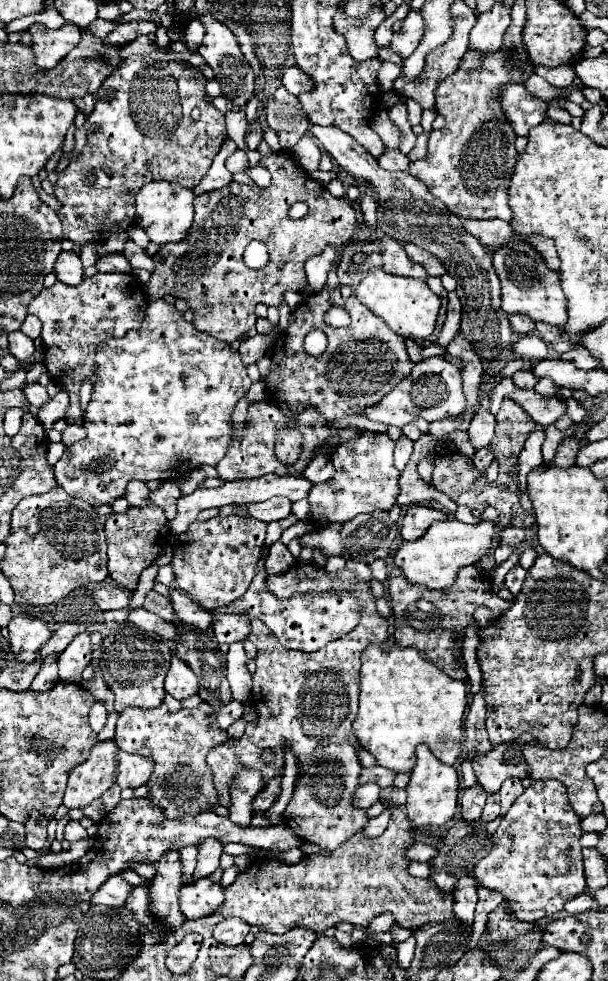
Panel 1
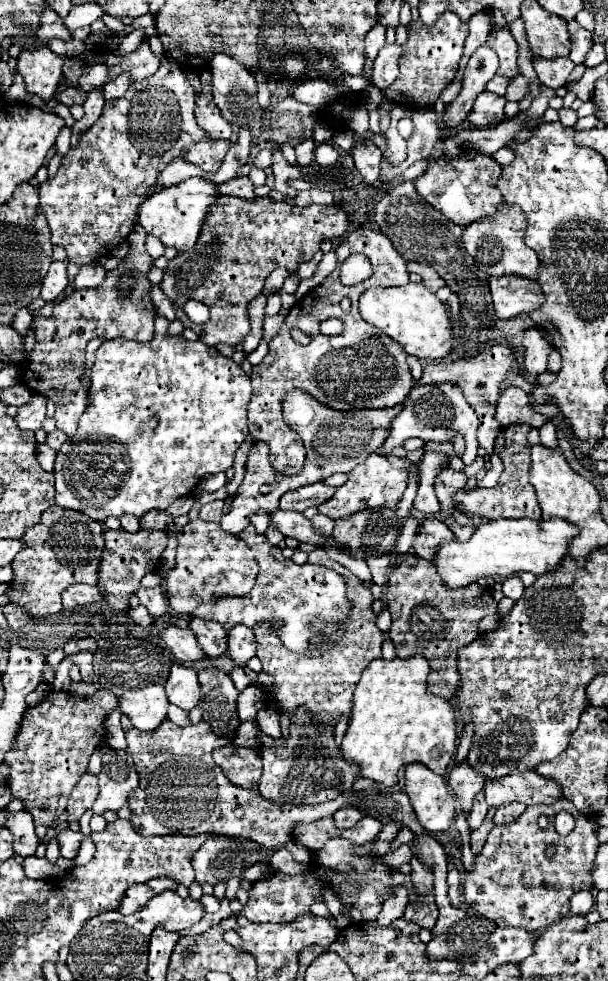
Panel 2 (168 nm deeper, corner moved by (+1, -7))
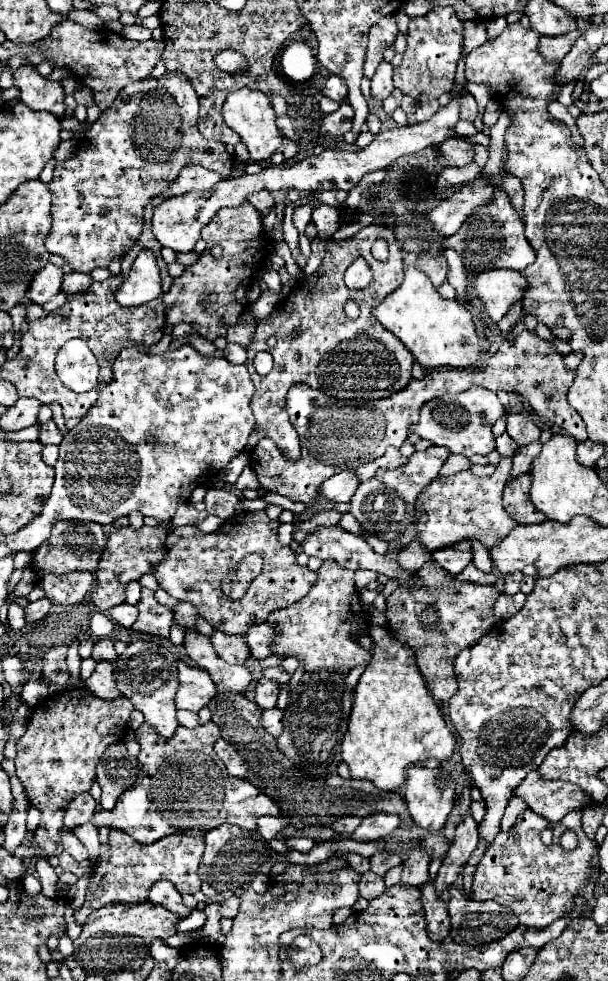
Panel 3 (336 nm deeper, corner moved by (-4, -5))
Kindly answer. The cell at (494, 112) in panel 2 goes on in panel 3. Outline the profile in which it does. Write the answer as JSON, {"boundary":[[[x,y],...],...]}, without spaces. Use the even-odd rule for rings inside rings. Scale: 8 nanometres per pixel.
{"boundary":[[[467,94],[463,98],[463,106],[461,106],[461,118],[467,122],[474,122],[475,118],[479,116],[479,106],[471,94]]]}

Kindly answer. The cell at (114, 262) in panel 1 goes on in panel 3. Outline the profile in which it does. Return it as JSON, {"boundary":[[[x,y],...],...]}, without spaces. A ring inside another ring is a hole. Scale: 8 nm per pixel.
{"boundary":[[[71,272],[71,274],[65,274],[63,278],[63,288],[67,294],[73,294],[73,292],[85,292],[89,290],[93,284],[93,278],[89,274],[81,274],[81,272]]]}

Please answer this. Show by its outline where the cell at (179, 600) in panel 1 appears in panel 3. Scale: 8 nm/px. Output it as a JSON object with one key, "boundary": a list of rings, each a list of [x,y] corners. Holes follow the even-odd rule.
{"boundary":[[[213,630],[209,640],[211,640],[215,652],[223,660],[227,660],[229,664],[243,664],[249,658],[245,636],[239,636],[239,634],[231,636],[231,634],[223,634],[219,630]]]}

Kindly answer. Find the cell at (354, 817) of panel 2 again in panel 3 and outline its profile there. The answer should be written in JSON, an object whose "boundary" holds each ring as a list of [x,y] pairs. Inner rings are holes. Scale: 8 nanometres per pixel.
{"boundary":[[[341,816],[341,818],[337,818],[337,820],[331,824],[331,828],[333,828],[339,836],[347,838],[349,834],[353,834],[353,830],[359,826],[359,822],[361,822],[359,816]]]}

